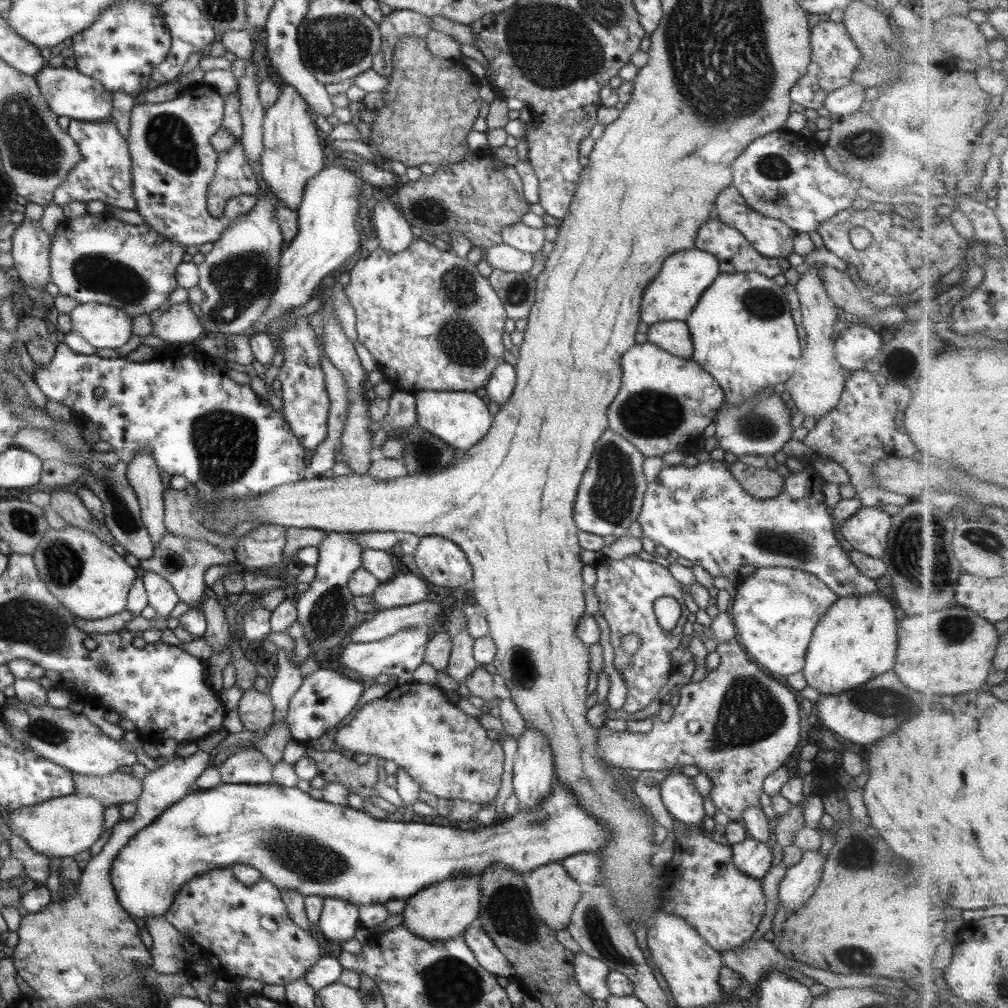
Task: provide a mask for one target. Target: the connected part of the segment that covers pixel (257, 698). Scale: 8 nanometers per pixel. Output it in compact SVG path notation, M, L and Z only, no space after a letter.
M243 691L236 707L244 731L259 733L272 724L274 709L267 691Z

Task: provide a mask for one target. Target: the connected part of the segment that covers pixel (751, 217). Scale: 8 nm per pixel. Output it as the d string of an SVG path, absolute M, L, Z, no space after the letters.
M729 185L717 193L715 197L715 212L717 218L725 225L733 227L745 238L745 241L761 256L773 258L787 258L793 252L793 238L796 236L794 230L791 230L785 223L767 218L757 211L751 210L745 204L741 194L733 186Z

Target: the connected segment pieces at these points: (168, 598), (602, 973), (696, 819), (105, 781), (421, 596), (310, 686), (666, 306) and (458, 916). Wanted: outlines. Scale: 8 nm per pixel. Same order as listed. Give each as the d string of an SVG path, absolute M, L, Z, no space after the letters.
M145 571L141 579L148 606L155 611L157 617L165 619L177 602L180 602L173 588L167 580L151 571Z
M579 951L574 955L572 965L573 976L583 994L593 1000L605 1000L609 996L605 978L610 970L604 962Z
M669 773L660 784L660 799L671 818L688 825L701 825L703 812L701 795L693 787L691 777Z
M113 771L103 776L73 774L74 794L98 798L103 807L119 806L123 803L136 804L141 793L141 779L130 774Z
M409 571L408 574L395 575L388 582L380 583L370 597L377 612L423 602L429 597L429 593L425 580Z
M318 668L307 674L289 699L284 722L290 735L294 741L301 744L323 736L328 730L335 728L345 716L351 717L362 692L363 683L351 680L329 668Z
M681 250L671 253L661 265L657 276L643 289L639 304L639 318L643 324L663 321L681 321L691 314L701 293L719 274L717 259L701 250Z
M453 874L453 878L445 878L441 882L433 882L423 890L417 890L411 898L407 898L402 910L402 924L415 936L423 940L447 940L463 934L469 923L477 918L481 902L479 890L481 874Z

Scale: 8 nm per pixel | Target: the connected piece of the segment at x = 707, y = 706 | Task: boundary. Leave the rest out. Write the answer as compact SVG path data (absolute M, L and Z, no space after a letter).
M734 640L717 644L719 663L699 682L684 684L678 691L679 701L673 707L674 712L668 722L661 722L658 714L652 715L652 728L646 734L628 731L613 732L607 727L599 727L597 750L600 756L613 769L634 768L635 770L662 771L672 766L697 766L698 772L705 774L711 782L709 798L714 807L723 812L730 821L741 822L741 811L747 807L759 805L762 784L770 772L777 770L789 758L793 748L799 742L800 703L794 691L771 679L758 664L744 652L742 646Z

